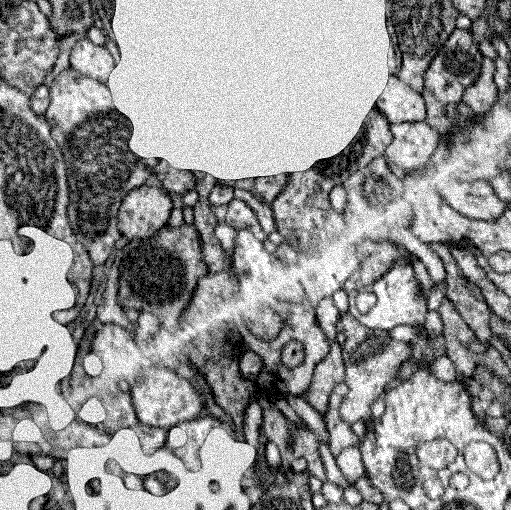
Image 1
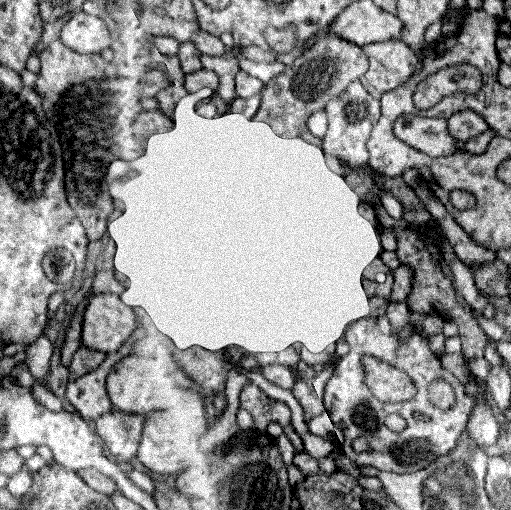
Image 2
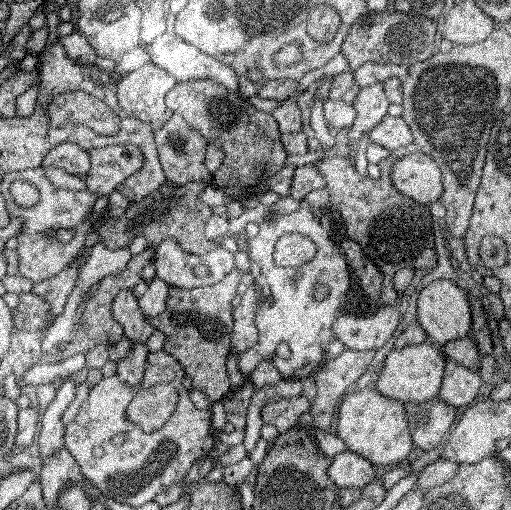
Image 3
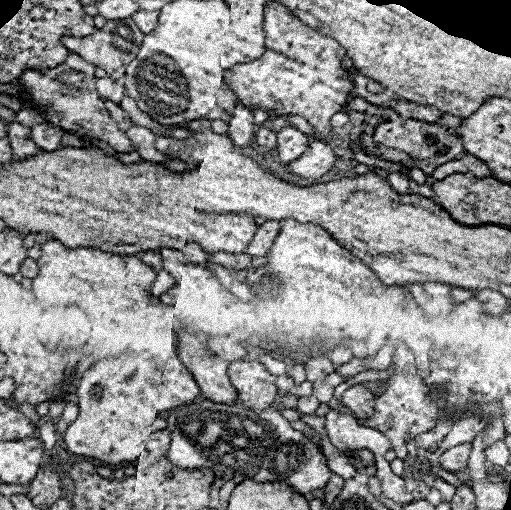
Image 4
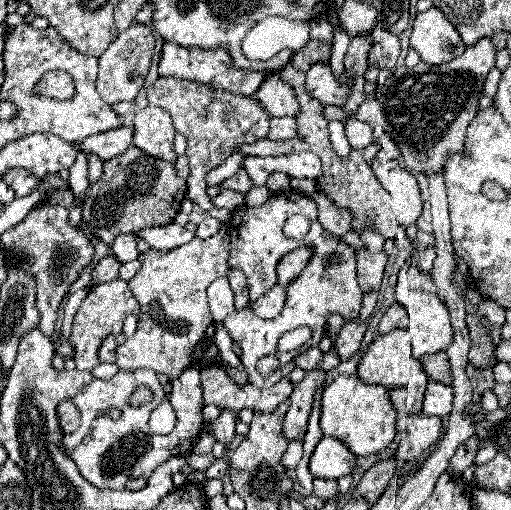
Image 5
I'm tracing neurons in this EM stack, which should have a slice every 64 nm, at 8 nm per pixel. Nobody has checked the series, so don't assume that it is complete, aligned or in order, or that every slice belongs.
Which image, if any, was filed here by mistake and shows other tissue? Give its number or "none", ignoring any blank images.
4

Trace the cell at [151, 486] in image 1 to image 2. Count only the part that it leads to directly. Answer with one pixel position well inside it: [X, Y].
[138, 478]

